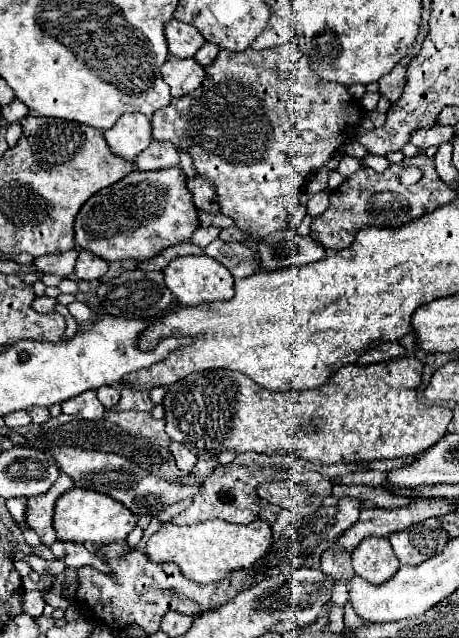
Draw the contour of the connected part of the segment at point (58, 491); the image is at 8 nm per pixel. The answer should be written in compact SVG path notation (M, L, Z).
M61 472L59 480L49 488L47 494L43 496L31 496L31 500L27 500L27 512L25 512L25 522L29 524L29 528L33 528L41 540L43 546L51 546L57 542L55 530L53 530L53 508L55 508L55 500L67 492L69 488L73 488L73 482L67 474Z

